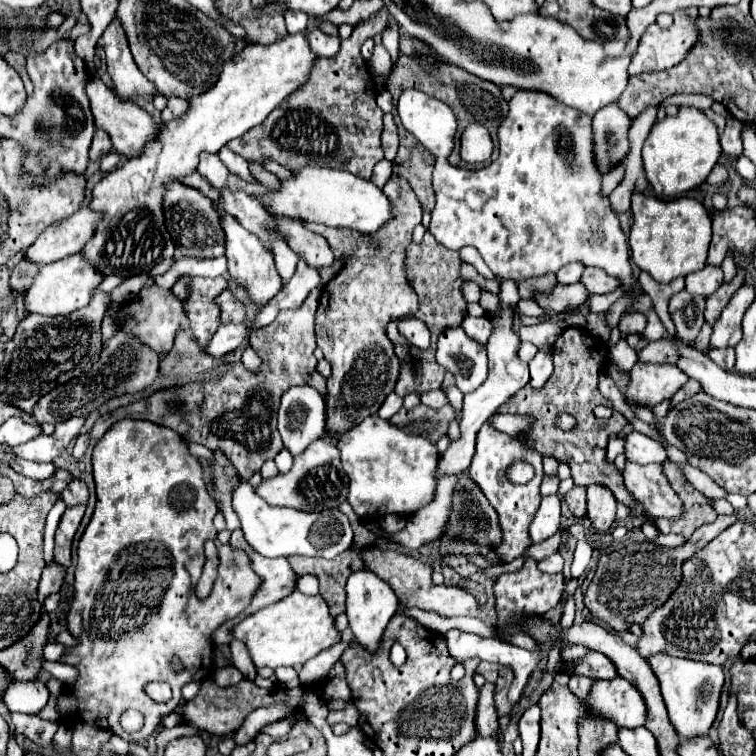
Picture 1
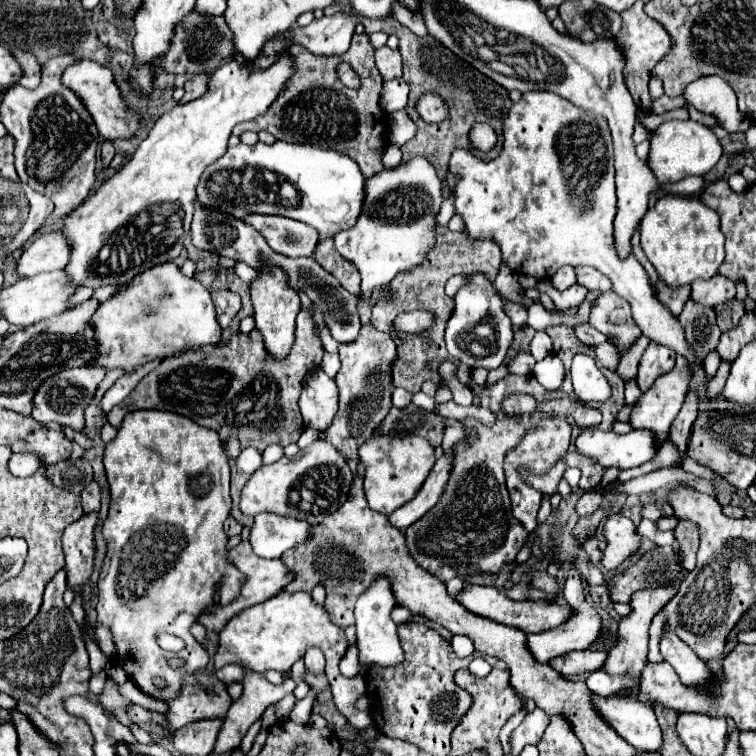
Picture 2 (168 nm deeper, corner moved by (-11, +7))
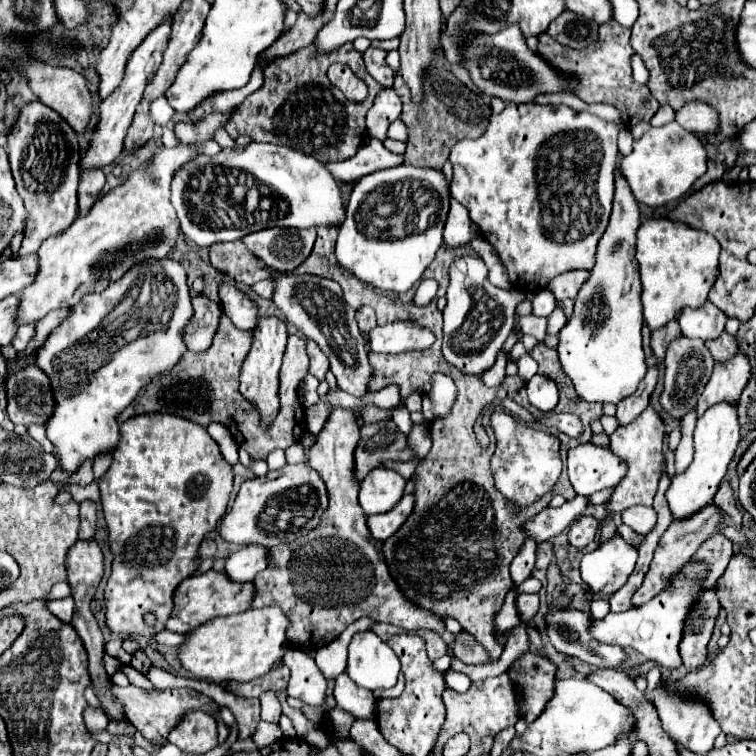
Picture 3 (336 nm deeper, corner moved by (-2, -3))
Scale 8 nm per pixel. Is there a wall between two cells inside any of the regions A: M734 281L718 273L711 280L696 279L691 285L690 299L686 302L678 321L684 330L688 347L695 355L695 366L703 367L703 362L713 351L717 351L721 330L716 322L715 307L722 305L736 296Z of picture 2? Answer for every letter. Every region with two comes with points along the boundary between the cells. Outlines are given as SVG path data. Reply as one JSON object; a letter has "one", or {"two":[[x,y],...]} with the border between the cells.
{"A":{"two":[[690,299],[702,304],[714,309]]}}

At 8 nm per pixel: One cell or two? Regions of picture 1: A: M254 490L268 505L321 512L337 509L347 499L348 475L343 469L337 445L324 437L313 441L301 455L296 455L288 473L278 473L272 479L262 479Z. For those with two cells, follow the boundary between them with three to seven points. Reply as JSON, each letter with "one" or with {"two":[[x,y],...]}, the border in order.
{"A":"one"}

